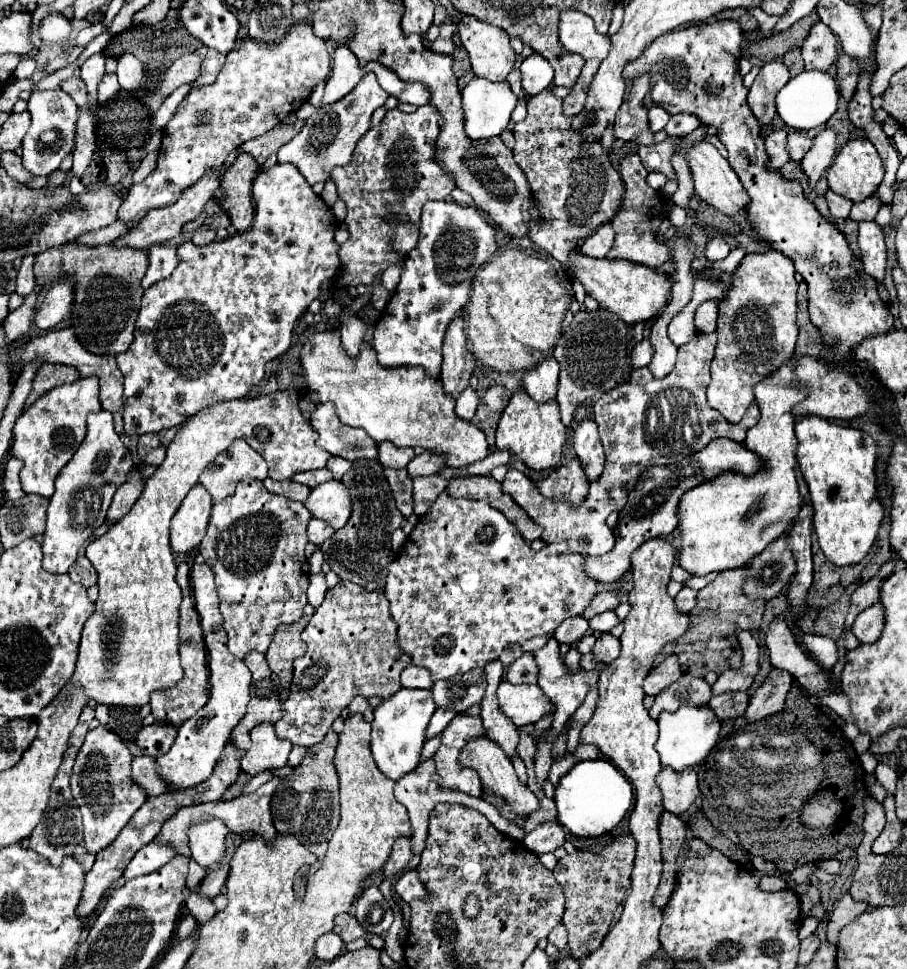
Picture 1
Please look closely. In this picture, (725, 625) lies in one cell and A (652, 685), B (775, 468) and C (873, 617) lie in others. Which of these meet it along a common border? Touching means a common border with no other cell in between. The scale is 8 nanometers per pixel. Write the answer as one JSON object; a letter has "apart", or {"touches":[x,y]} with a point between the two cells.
{"A":{"touches":[677,658]},"B":{"touches":[732,568]},"C":"apart"}

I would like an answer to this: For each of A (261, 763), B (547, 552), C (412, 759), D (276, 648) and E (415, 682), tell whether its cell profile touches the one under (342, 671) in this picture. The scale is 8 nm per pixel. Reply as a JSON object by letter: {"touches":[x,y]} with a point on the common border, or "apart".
{"A":{"touches":[279,737]},"B":{"touches":[396,626]},"C":{"touches":[392,694]},"D":{"touches":[299,656]},"E":{"touches":[401,673]}}

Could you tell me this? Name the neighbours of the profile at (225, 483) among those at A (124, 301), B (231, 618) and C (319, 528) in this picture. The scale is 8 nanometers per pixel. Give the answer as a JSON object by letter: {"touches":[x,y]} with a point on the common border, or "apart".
{"A":"apart","B":{"touches":[237,485]},"C":"apart"}

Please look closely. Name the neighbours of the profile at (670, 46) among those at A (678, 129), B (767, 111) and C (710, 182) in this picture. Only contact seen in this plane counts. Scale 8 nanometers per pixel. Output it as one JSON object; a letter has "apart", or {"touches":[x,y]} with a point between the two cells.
{"A":{"touches":[688,113]},"B":{"touches":[751,109]},"C":{"touches":[741,183]}}

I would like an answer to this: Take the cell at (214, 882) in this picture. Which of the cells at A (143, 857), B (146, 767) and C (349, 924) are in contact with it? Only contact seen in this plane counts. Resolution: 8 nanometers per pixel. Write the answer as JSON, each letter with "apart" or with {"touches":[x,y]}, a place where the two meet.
{"A":"apart","B":"apart","C":"apart"}

